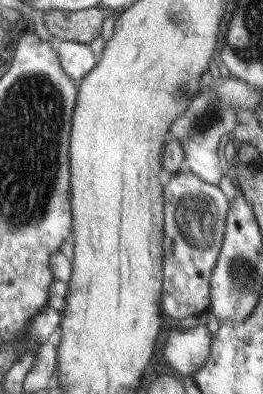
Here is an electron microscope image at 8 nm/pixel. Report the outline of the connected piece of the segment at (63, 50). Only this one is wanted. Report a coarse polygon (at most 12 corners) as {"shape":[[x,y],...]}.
{"shape":[[61,40],[64,71],[84,79],[101,58],[90,45]]}

